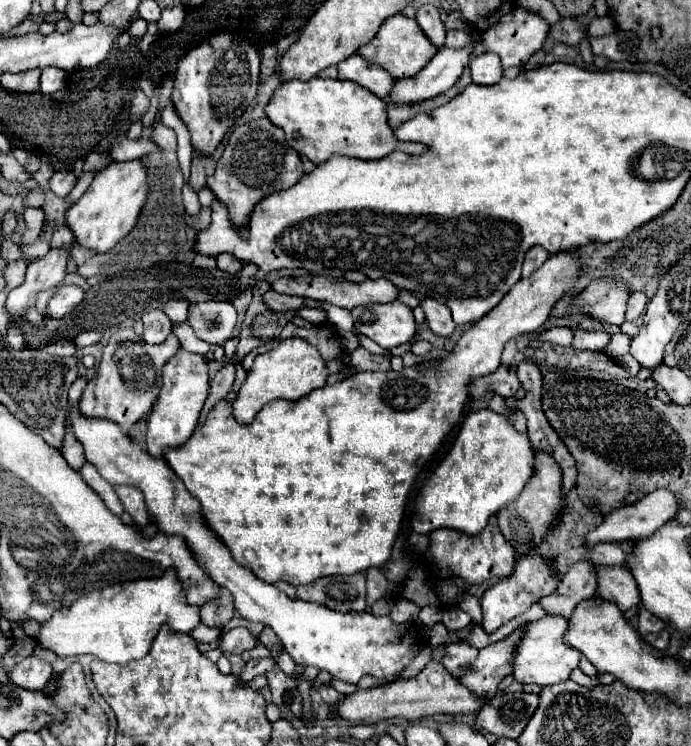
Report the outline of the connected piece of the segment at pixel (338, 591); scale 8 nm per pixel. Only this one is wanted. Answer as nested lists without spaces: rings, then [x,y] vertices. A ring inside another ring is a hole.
[[[362,572],[322,578],[296,590],[300,600],[318,602],[338,612],[362,612],[366,608],[366,576]]]

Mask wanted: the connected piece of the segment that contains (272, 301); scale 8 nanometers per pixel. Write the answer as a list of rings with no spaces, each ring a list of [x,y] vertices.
[[[268,290],[264,294],[264,302],[272,308],[272,310],[300,310],[304,308],[304,298],[298,298],[298,296],[286,296],[286,294],[278,294],[274,290]]]

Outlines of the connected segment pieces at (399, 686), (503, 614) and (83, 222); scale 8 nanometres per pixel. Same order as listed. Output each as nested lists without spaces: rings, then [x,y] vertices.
[[[428,662],[426,668],[410,680],[396,680],[368,690],[358,690],[354,694],[346,694],[342,700],[336,702],[338,714],[342,718],[366,724],[376,724],[378,720],[388,718],[418,720],[434,714],[474,714],[482,706],[484,702],[480,702],[480,698],[472,696],[472,692],[468,692],[456,678],[452,678],[440,662]]]
[[[522,556],[522,558],[518,558],[514,574],[496,582],[494,586],[490,586],[484,592],[482,602],[480,602],[480,606],[482,606],[482,628],[488,634],[498,630],[508,620],[526,612],[534,602],[552,594],[552,590],[556,590],[558,584],[560,584],[560,578],[550,572],[550,568],[546,566],[546,560],[542,556]]]
[[[142,158],[108,164],[104,170],[100,170],[84,196],[66,212],[66,224],[72,230],[76,242],[96,252],[108,252],[122,238],[126,238],[136,226],[136,218],[140,216],[148,196],[146,176],[148,168],[142,164]]]

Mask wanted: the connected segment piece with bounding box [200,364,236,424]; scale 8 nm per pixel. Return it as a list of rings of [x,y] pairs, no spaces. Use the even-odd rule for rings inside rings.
[[[228,364],[228,366],[224,366],[224,368],[212,378],[212,382],[210,382],[210,396],[206,398],[204,410],[202,410],[202,414],[200,414],[200,424],[206,420],[206,414],[214,408],[214,404],[218,404],[218,402],[230,392],[230,388],[232,388],[232,384],[234,384],[234,378],[236,378],[234,374],[236,374],[234,364]]]

